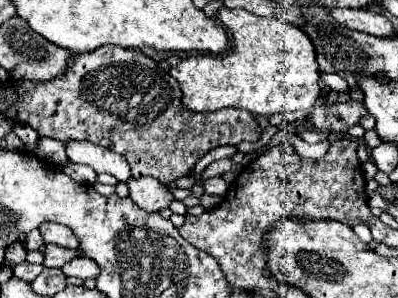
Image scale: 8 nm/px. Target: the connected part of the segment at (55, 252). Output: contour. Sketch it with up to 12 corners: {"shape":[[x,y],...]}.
{"shape":[[46,245],[42,265],[62,267],[78,251]]}

